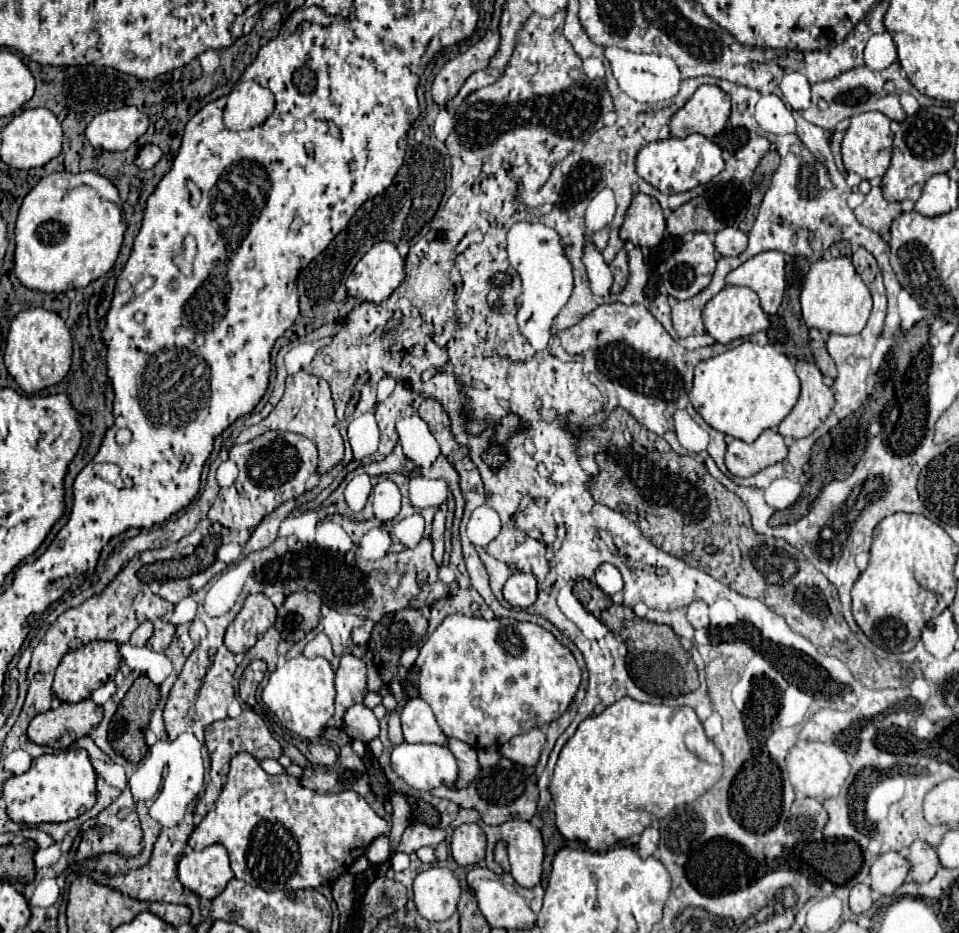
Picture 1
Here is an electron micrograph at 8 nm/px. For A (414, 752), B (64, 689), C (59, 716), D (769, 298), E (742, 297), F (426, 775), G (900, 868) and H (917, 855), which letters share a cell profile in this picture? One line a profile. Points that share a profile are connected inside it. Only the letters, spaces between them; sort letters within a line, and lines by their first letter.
A F
B
C
D
E
G
H

